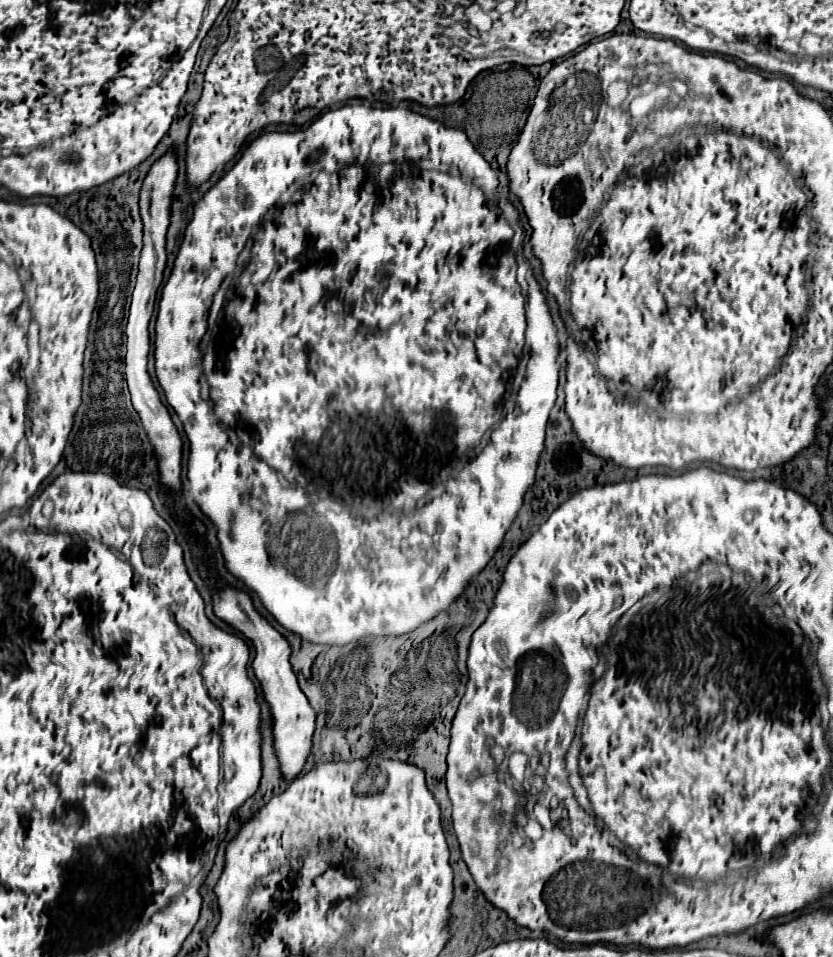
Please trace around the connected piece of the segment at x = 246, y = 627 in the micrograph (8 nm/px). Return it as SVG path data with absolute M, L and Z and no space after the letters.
M222 586L212 590L214 596L214 614L222 618L224 622L232 624L236 630L240 630L256 648L256 658L252 662L252 670L256 680L260 682L260 692L266 704L270 706L270 716L272 716L272 740L274 740L274 752L280 764L280 774L286 782L292 782L304 768L310 750L312 750L312 736L316 728L316 712L312 710L308 698L298 686L296 676L292 674L288 656L290 656L290 646L284 640L284 636L274 630L252 606L252 600L246 592Z

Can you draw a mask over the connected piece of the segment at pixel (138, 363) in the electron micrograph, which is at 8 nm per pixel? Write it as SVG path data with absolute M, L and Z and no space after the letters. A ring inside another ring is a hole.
M170 148L152 164L150 172L144 178L142 190L140 190L140 216L144 222L144 238L142 238L140 264L138 264L138 282L132 292L132 302L130 302L130 312L128 312L128 324L126 324L128 344L126 344L126 358L124 358L124 376L128 382L130 394L132 394L132 406L140 414L146 434L154 446L158 466L160 466L160 480L170 488L172 494L174 492L180 494L182 440L176 432L176 426L170 420L166 406L160 402L160 396L150 380L146 364L148 364L148 352L150 352L148 324L152 318L158 286L162 284L162 272L166 266L166 232L170 226L170 206L172 206L172 198L174 198L176 180L178 180L178 158L176 158L176 148Z

